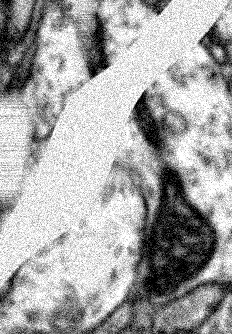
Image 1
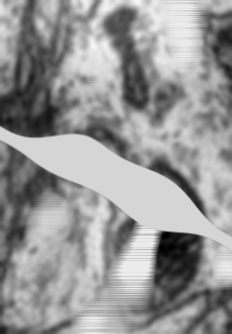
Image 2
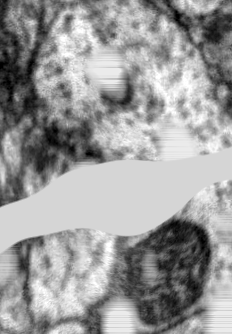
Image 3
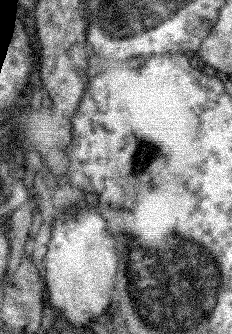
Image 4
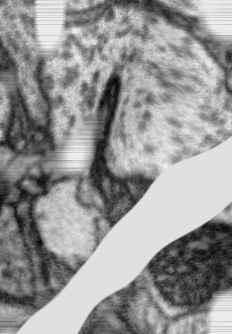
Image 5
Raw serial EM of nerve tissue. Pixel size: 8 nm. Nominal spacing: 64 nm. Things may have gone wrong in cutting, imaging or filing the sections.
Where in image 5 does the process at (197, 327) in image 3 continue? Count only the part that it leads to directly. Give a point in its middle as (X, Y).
(191, 332)

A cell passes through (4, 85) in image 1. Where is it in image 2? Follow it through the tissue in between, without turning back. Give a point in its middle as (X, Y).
(26, 65)

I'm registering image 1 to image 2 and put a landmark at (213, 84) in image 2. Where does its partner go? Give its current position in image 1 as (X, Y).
(225, 120)

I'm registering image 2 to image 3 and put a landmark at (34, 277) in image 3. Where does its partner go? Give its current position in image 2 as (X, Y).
(15, 280)

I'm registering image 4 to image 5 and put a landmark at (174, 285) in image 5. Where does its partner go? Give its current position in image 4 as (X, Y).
(146, 307)

